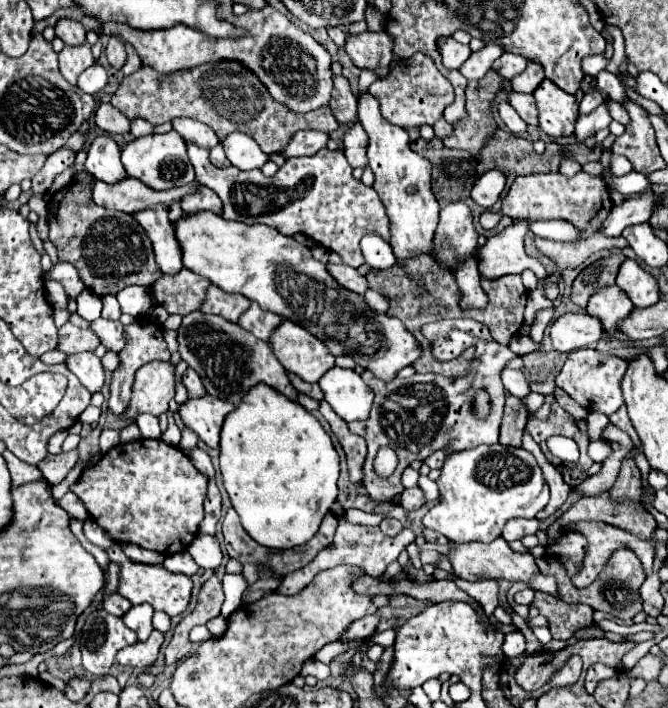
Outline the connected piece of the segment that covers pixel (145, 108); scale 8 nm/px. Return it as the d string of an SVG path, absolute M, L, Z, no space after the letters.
M240 61L206 63L172 75L154 73L154 69L142 65L138 71L122 79L110 103L128 119L142 117L152 125L160 125L176 117L190 117L212 127L218 139L226 139L228 133L234 131L242 131L250 135L266 155L282 151L290 137L300 129L326 133L338 129L338 123L328 105L310 113L290 113L286 105L278 105L278 101L270 97L270 91L262 85L262 81L258 81L258 77L250 73L250 69L246 69L246 65L242 65Z

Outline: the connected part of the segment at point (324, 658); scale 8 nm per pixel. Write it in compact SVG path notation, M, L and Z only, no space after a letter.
M350 641L350 643L328 643L328 645L324 645L316 655L314 655L314 659L318 659L318 661L322 661L322 663L330 663L330 659L332 657L336 657L338 653L342 653L342 651L346 651L346 649L350 649L350 647L358 647L362 641Z

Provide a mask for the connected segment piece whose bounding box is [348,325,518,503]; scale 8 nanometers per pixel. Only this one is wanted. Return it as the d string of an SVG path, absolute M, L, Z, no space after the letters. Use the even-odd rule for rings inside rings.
M480 325L478 335L474 337L478 337L478 343L476 343L474 357L470 361L470 373L466 373L466 377L442 377L436 373L426 373L426 375L416 373L410 379L394 379L386 383L374 377L374 373L370 373L368 369L362 371L362 379L376 393L376 399L374 399L370 417L366 421L348 423L348 427L356 435L362 435L368 443L368 455L366 455L362 473L364 473L364 487L372 499L382 503L394 495L400 495L404 489L400 483L402 471L412 461L416 459L424 461L428 455L432 455L438 449L446 447L448 453L452 453L452 451L472 449L482 443L486 445L498 443L502 407L506 397L504 385L500 381L500 371L510 359L518 355L512 353L508 345L498 345L496 341L492 341L490 332L484 325ZM476 389L486 389L492 399L492 413L484 421L476 419L470 409L470 401ZM382 445L394 447L394 451L398 453L398 469L388 479L378 477L372 469L376 451Z

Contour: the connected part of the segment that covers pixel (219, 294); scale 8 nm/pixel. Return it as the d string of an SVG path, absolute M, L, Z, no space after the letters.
M210 285L206 289L206 301L202 301L200 311L202 313L216 313L222 315L224 319L236 323L238 317L246 311L248 299L238 295L238 293L224 293L222 289Z

